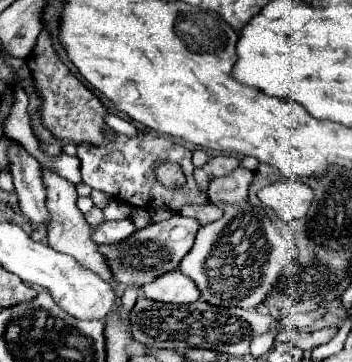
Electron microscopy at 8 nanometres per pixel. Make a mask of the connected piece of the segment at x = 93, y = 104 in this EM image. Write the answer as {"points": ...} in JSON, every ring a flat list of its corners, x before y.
{"points":[[41,30,39,34,39,40,35,44,35,50,31,52,31,56,27,56,27,64,31,68,31,74,33,74,33,80,35,80,35,86,37,90,41,92,41,118,43,118,43,124,57,136,63,140,63,144,67,142,73,142,73,144,81,144,81,142,91,142,91,144,105,144,107,138,101,134,101,128,105,126,105,106,99,102,99,98,89,90,85,88,85,84,73,76,69,72,69,68,59,60,55,48,53,48,53,42,51,42,51,36,47,30]]}

